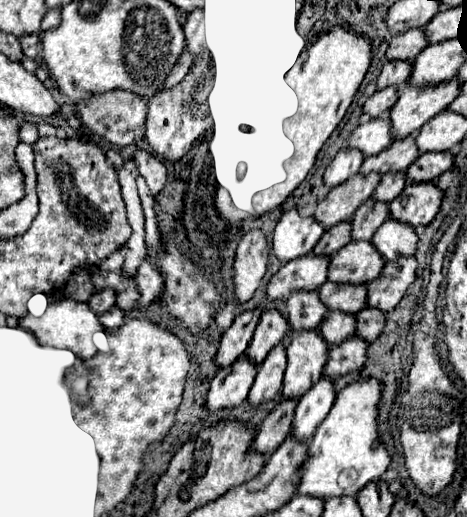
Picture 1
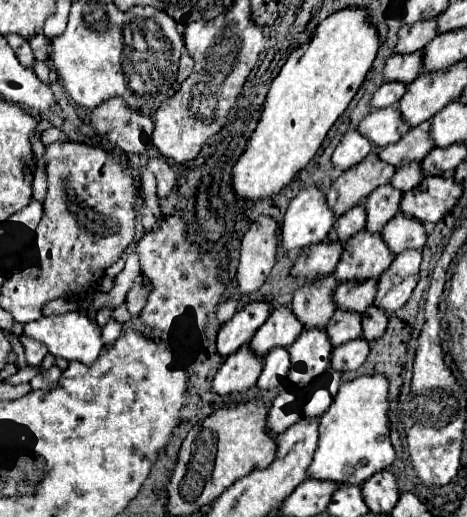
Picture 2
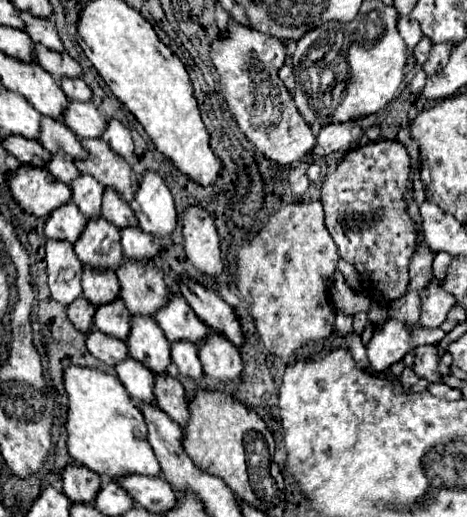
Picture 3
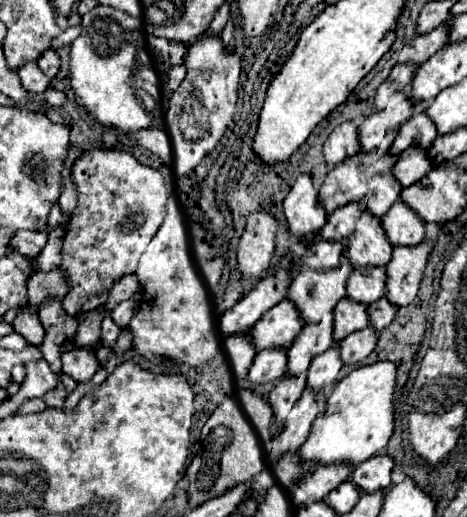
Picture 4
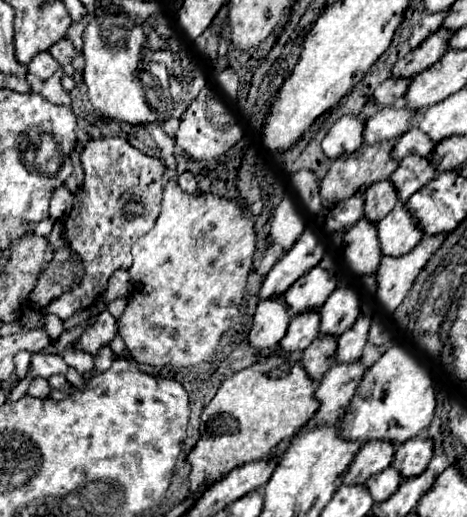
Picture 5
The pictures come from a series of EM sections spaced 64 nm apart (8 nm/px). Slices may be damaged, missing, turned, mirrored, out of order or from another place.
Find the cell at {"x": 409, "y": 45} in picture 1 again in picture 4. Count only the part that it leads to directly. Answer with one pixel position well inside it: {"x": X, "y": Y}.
{"x": 435, "y": 11}

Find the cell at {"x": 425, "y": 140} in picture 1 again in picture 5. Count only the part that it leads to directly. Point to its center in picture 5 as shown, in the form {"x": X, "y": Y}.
{"x": 462, "y": 114}

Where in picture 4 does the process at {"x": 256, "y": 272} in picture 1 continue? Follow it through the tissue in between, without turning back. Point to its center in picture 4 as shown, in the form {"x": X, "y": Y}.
{"x": 257, "y": 248}

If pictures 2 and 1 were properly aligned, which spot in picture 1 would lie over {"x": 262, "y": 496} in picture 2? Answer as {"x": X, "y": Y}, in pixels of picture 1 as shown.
{"x": 259, "y": 506}

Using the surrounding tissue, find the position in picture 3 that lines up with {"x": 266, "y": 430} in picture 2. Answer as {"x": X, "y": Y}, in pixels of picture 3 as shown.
{"x": 199, "y": 433}

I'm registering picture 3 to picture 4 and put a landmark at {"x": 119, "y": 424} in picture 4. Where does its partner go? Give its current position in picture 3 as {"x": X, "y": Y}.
{"x": 352, "y": 420}

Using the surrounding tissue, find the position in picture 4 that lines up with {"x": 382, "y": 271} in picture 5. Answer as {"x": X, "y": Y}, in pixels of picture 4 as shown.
{"x": 397, "y": 257}

